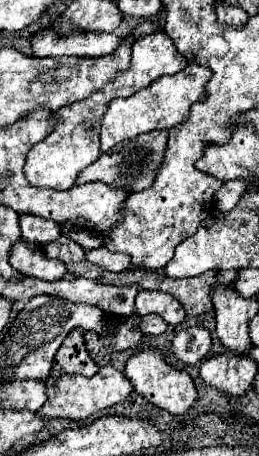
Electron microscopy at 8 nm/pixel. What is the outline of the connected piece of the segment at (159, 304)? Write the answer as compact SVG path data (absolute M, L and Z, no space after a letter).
M139 290L135 306L137 306L137 314L155 312L171 326L177 326L185 320L185 310L183 310L181 302L177 298L173 298L171 294L165 294L165 292Z

